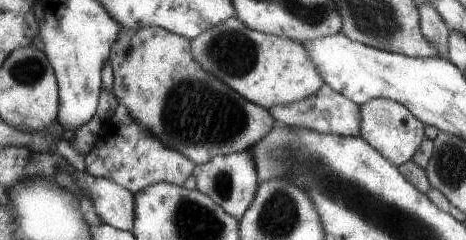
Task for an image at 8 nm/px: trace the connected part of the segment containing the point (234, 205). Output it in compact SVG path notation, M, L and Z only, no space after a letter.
M250 152L231 153L213 157L205 165L196 165L192 173L196 178L196 188L209 195L221 205L227 214L240 219L250 208L258 190L258 169Z

